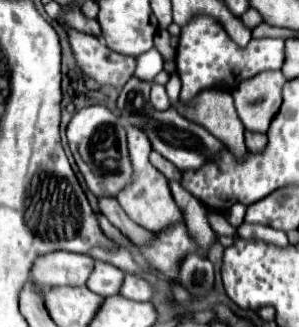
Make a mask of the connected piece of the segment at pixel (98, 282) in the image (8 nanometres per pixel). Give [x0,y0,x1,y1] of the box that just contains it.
[89,261,123,297]

